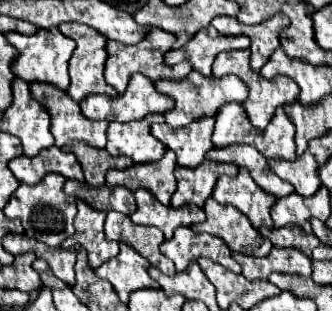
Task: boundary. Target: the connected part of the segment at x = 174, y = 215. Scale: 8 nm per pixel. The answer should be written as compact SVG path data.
M144 188L136 190L134 196L136 196L138 210L130 216L132 222L140 224L140 226L156 226L156 228L160 228L164 232L166 238L172 238L172 232L178 226L192 226L198 220L198 214L200 214L200 208L196 208L196 206L188 206L188 208L162 206Z

